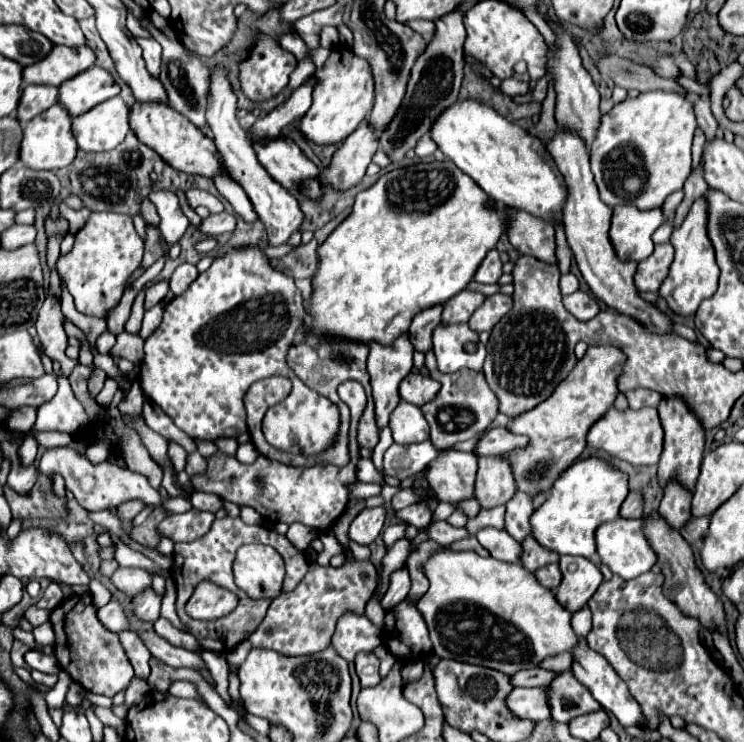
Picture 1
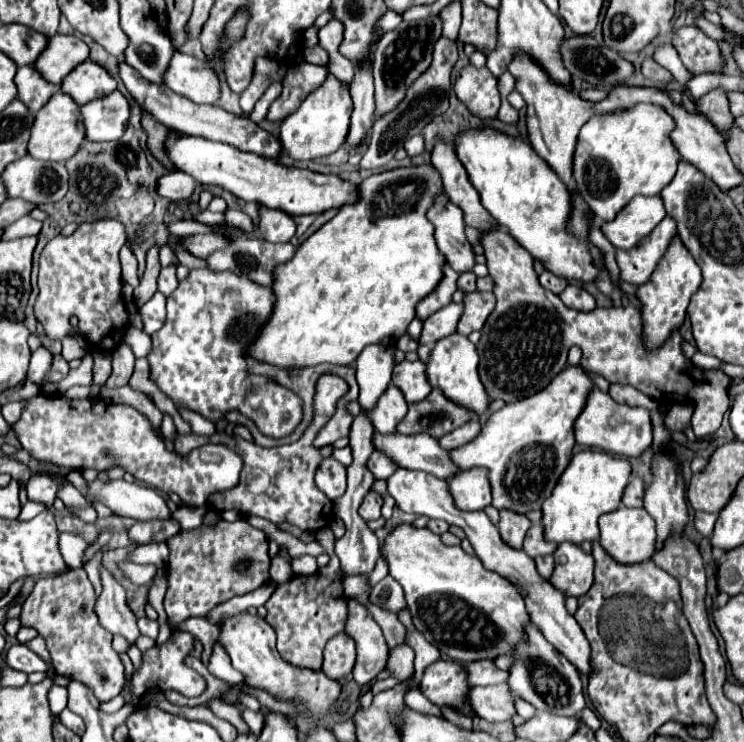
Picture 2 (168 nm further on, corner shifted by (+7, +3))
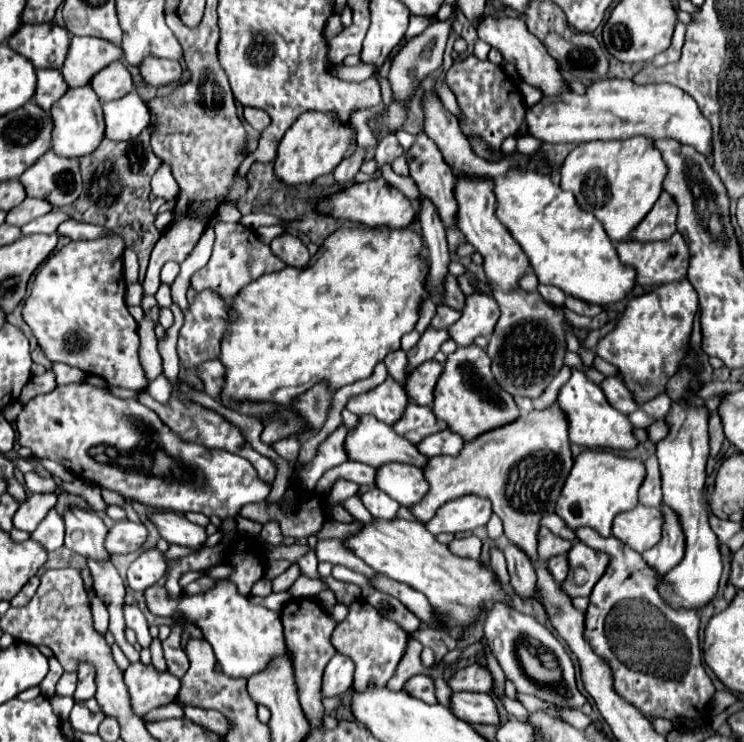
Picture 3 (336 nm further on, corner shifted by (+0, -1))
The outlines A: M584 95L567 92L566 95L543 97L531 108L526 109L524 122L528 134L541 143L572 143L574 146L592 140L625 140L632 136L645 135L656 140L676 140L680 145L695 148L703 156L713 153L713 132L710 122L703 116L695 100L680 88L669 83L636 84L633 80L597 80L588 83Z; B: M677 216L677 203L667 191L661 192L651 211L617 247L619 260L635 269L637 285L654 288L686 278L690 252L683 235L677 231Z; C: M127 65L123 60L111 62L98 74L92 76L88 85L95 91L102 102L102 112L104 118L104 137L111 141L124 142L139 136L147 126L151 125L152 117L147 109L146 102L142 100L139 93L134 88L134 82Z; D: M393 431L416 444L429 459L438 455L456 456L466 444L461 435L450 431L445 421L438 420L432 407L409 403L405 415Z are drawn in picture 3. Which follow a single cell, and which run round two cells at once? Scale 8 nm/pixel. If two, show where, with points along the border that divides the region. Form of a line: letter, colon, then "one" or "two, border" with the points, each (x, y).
A: one
B: two, border (676, 231), (666, 239), (649, 241), (628, 239)
C: two, border (134, 89), (120, 97), (102, 103)
D: two, border (448, 429), (442, 429), (427, 435), (416, 444)

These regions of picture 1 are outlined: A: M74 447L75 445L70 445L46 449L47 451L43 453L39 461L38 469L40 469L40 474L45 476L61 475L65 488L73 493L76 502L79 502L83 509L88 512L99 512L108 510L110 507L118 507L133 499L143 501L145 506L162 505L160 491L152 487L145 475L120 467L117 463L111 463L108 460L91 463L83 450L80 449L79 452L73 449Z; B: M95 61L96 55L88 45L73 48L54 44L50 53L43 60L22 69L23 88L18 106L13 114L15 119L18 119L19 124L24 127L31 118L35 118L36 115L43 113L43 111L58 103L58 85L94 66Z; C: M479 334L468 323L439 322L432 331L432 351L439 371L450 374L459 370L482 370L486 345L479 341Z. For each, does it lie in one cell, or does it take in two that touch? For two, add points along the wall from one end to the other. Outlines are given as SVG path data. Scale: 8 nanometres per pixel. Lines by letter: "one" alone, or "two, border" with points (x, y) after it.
A: one
B: two, border (23, 87), (27, 83), (51, 84), (57, 87)
C: one

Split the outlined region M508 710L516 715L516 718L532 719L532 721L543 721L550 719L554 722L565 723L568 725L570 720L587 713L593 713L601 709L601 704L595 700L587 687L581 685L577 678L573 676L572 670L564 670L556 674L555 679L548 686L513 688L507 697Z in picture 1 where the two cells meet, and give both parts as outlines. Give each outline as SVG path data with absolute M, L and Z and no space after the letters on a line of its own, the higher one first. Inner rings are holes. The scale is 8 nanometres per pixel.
M564 670L556 674L548 685L550 690L549 705L551 705L552 720L568 725L570 720L587 713L601 709L601 704L595 700L587 687L581 685L573 676L572 670Z
M548 686L513 688L507 697L508 710L511 710L516 718L532 719L532 721L552 720L549 694Z

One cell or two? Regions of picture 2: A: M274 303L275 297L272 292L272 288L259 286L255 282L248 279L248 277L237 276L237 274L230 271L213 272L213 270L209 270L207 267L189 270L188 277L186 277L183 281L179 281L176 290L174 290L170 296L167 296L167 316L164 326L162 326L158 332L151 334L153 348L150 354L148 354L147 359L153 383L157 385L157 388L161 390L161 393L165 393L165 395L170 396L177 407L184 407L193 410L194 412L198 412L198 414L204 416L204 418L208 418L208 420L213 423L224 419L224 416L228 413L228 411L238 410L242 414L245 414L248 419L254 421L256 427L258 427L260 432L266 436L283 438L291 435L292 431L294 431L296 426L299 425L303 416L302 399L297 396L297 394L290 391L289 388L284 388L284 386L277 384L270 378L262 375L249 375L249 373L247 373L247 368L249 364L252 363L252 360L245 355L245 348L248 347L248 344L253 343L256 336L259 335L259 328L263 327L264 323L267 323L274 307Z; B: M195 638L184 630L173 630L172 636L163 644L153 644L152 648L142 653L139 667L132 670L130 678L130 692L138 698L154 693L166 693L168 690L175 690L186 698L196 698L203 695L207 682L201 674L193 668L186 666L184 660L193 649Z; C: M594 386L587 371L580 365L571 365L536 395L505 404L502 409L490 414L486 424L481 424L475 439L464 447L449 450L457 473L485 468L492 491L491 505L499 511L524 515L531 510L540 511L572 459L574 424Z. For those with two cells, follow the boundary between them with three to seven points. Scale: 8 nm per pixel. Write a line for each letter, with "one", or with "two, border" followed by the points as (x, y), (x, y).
A: one
B: one
C: one

